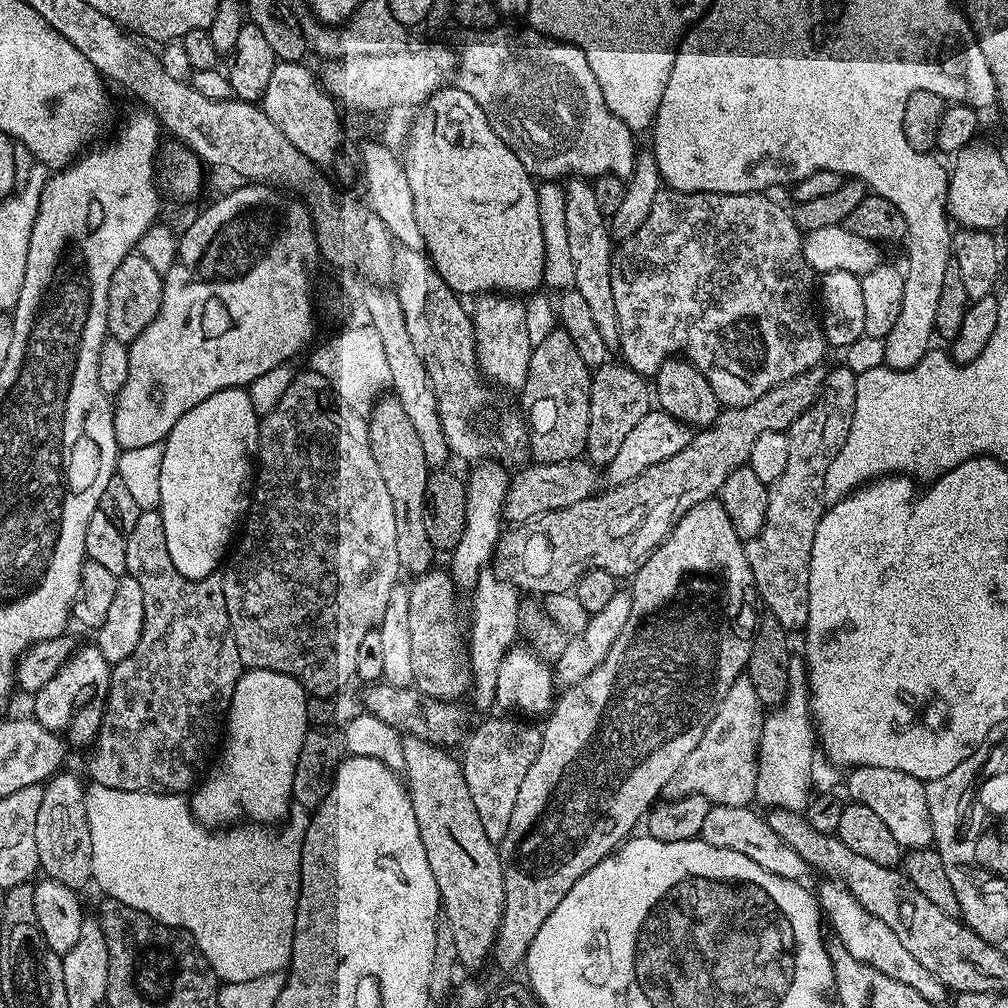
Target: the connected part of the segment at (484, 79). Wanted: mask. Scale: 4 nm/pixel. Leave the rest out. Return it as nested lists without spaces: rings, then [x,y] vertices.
[[[497,26],[479,38],[468,38],[472,40],[458,48],[455,87],[470,94],[470,98],[482,106],[482,114],[486,114],[494,134],[510,146],[518,162],[522,162],[533,178],[552,182],[560,178],[556,176],[631,176],[638,155],[636,144],[632,141],[633,129],[626,127],[606,106],[602,86],[598,86],[598,78],[594,78],[594,70],[590,70],[586,54],[578,46],[554,40],[543,32],[527,31],[507,32],[503,26]]]

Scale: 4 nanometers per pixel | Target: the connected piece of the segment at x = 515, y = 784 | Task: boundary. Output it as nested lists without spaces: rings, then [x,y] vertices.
[[[508,714],[500,715],[504,716],[484,720],[481,724],[479,721],[469,731],[462,744],[462,749],[464,748],[462,767],[466,786],[470,786],[470,798],[484,800],[480,802],[484,814],[482,824],[486,824],[482,826],[482,830],[490,832],[490,842],[495,845],[499,845],[500,842],[498,832],[510,827],[510,814],[514,814],[514,802],[518,802],[518,790],[522,787],[522,778],[526,778],[526,770],[530,770],[542,746],[541,729],[537,725],[536,728],[532,725],[535,723],[524,718],[513,718]]]

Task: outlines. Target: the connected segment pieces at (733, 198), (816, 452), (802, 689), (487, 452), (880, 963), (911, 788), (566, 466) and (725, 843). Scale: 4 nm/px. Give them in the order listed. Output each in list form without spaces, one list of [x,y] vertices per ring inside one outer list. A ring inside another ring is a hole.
[[[662,190],[654,198],[654,206],[650,206],[650,214],[646,218],[646,222],[642,222],[642,226],[635,232],[632,239],[625,240],[613,251],[612,265],[610,266],[610,290],[614,290],[614,310],[618,310],[618,326],[620,327],[620,347],[619,355],[622,354],[623,363],[629,364],[635,372],[645,378],[655,377],[656,371],[662,366],[662,362],[679,357],[683,354],[688,361],[701,372],[706,378],[706,382],[710,382],[710,386],[714,390],[714,394],[720,397],[721,405],[730,408],[742,408],[744,405],[754,402],[754,398],[760,398],[766,390],[770,390],[774,386],[778,386],[782,382],[786,382],[790,378],[794,378],[798,374],[802,374],[807,368],[815,368],[821,363],[820,359],[824,356],[824,348],[826,349],[826,341],[824,339],[824,329],[821,321],[812,313],[812,304],[814,308],[814,271],[808,265],[804,257],[802,233],[796,226],[793,213],[788,212],[776,200],[771,200],[771,195],[761,194],[759,192],[677,192],[675,190]]]
[[[828,368],[815,402],[786,431],[790,454],[786,470],[768,487],[768,505],[759,535],[745,543],[746,558],[754,574],[759,603],[787,630],[803,629],[810,614],[810,550],[814,530],[826,511],[824,483],[830,462],[842,450],[854,414],[857,373],[848,368]]]
[[[792,658],[789,662],[789,684],[784,701],[777,704],[764,718],[762,738],[760,739],[760,777],[756,783],[756,800],[765,804],[765,809],[781,808],[791,812],[803,813],[808,807],[810,793],[813,791],[811,762],[818,750],[818,733],[808,707],[808,669],[805,661]]]
[[[397,247],[392,253],[390,267],[396,271],[394,291],[404,311],[414,350],[418,350],[426,366],[426,374],[434,386],[438,418],[446,434],[449,453],[460,460],[472,460],[471,462],[509,462],[508,460],[514,459],[523,448],[525,451],[529,447],[528,425],[521,409],[508,408],[507,402],[500,397],[503,395],[495,387],[489,386],[480,375],[480,365],[476,363],[476,335],[469,309],[460,305],[461,297],[452,292],[446,282],[442,282],[438,270],[423,251]]]
[[[828,878],[822,881],[820,888],[817,887],[816,897],[821,907],[821,911],[828,920],[837,936],[837,941],[846,946],[848,953],[852,954],[856,961],[872,965],[876,970],[887,974],[895,981],[902,982],[903,985],[910,986],[916,990],[922,998],[927,1001],[941,1005],[945,998],[949,997],[949,991],[934,974],[922,965],[914,957],[910,950],[906,950],[894,930],[882,922],[880,918],[875,918],[852,894],[844,883],[835,878]]]
[[[890,766],[853,767],[846,776],[848,792],[857,804],[870,806],[886,822],[890,834],[900,843],[901,849],[933,847],[930,806],[927,805],[925,781],[914,778],[902,770],[890,770]]]
[[[575,458],[549,464],[532,462],[529,465],[529,468],[522,469],[517,476],[513,475],[509,479],[504,495],[503,519],[512,520],[508,522],[513,525],[523,524],[538,516],[545,516],[548,512],[572,506],[574,502],[582,502],[597,491],[598,472],[587,459]]]
[[[712,805],[712,809],[702,821],[699,839],[710,846],[718,846],[722,850],[738,850],[738,854],[746,854],[750,862],[758,862],[762,870],[770,874],[778,874],[778,878],[803,881],[804,875],[810,872],[808,864],[794,846],[787,844],[774,830],[770,830],[767,819],[759,816],[752,806]]]

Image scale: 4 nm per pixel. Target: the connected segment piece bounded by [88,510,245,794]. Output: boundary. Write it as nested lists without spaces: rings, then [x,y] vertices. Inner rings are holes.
[[[141,510],[138,522],[127,532],[126,566],[127,575],[134,577],[142,590],[142,638],[138,638],[138,646],[134,646],[130,658],[111,665],[104,716],[100,720],[98,739],[90,748],[90,780],[110,786],[110,790],[184,794],[201,779],[217,747],[216,735],[219,732],[221,735],[236,684],[245,671],[228,626],[224,582],[213,574],[200,583],[174,570],[170,550],[166,550],[166,530],[159,510]]]

